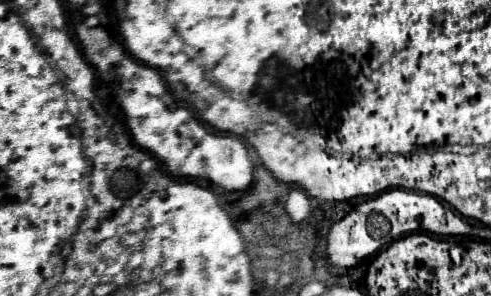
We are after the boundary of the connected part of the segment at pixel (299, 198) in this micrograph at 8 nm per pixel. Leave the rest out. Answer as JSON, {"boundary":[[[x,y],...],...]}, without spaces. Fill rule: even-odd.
{"boundary":[[[301,188],[291,190],[289,194],[289,202],[285,204],[285,212],[289,214],[291,222],[303,222],[305,218],[311,216],[311,204],[307,194]]]}

